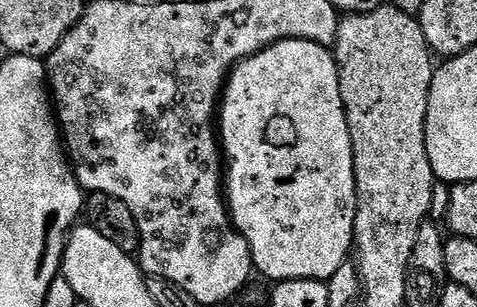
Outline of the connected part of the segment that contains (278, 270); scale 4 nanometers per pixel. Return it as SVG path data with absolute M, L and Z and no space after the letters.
M288 38L268 46L249 58L243 58L233 67L225 84L219 103L219 145L223 151L227 169L223 174L223 189L233 226L241 232L251 248L253 265L258 275L270 278L276 284L287 280L328 280L344 262L350 261L353 245L353 229L357 215L357 185L355 184L355 164L351 148L351 132L347 128L347 116L343 108L343 96L339 88L337 60L334 51L328 46L320 46L307 40Z

